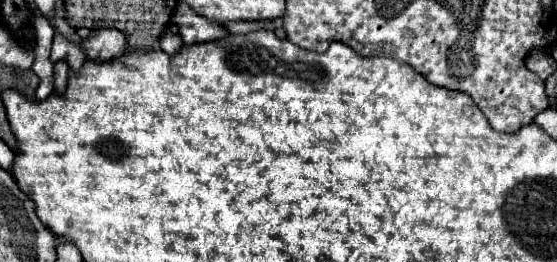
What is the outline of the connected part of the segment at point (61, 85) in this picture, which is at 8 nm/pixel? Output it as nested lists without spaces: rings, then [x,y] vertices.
[[[56,62],[54,64],[54,90],[64,90],[68,82],[68,64],[66,62]]]

